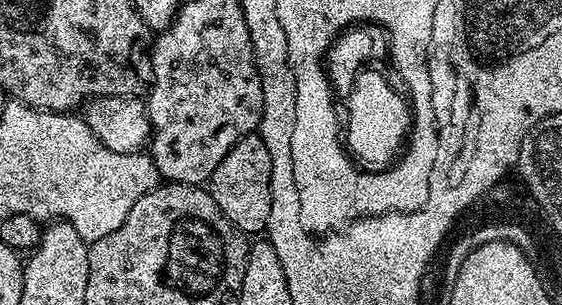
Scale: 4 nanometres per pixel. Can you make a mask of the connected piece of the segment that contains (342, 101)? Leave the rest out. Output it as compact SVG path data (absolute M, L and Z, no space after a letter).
M363 75L359 79L359 83L345 93L345 97L335 97L334 105L332 116L336 144L349 167L352 167L360 175L382 175L397 164L404 163L404 159L411 150L416 121L411 100L400 83L391 80L389 75Z

